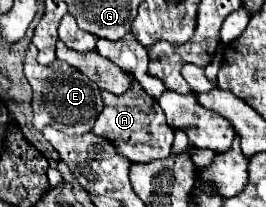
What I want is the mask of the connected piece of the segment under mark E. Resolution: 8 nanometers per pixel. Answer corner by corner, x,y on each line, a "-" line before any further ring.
30,45
24,59
24,75
34,91
34,97
32,97
34,129
42,131
46,125
52,125
68,135
86,133
92,129
96,117
102,111
102,97
100,97
100,89
84,73
60,61
54,61
52,65
40,65
38,49

